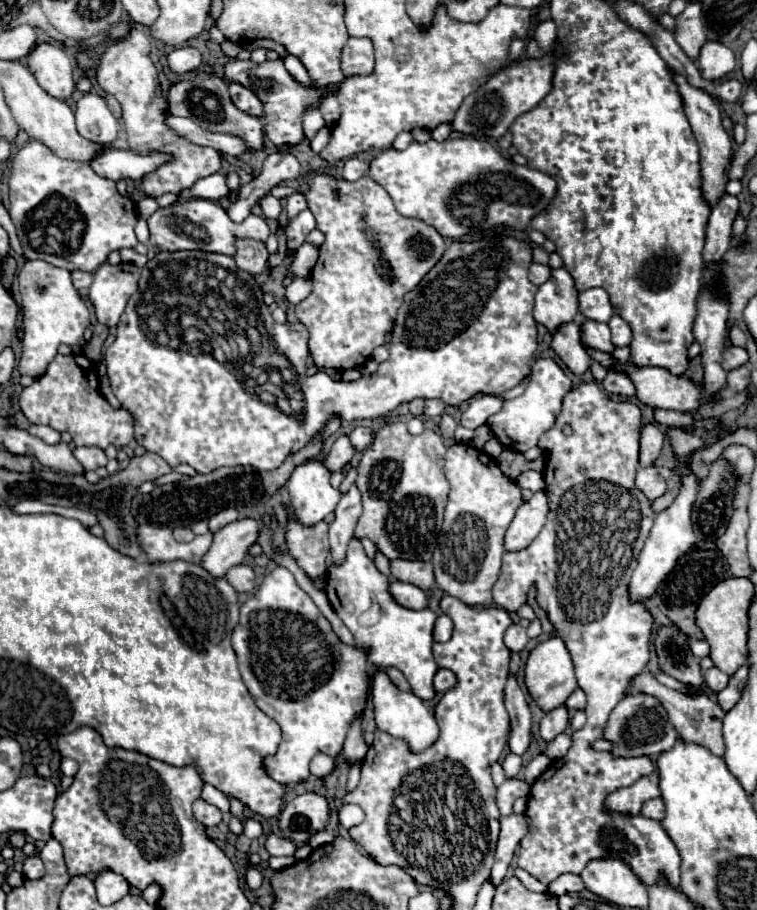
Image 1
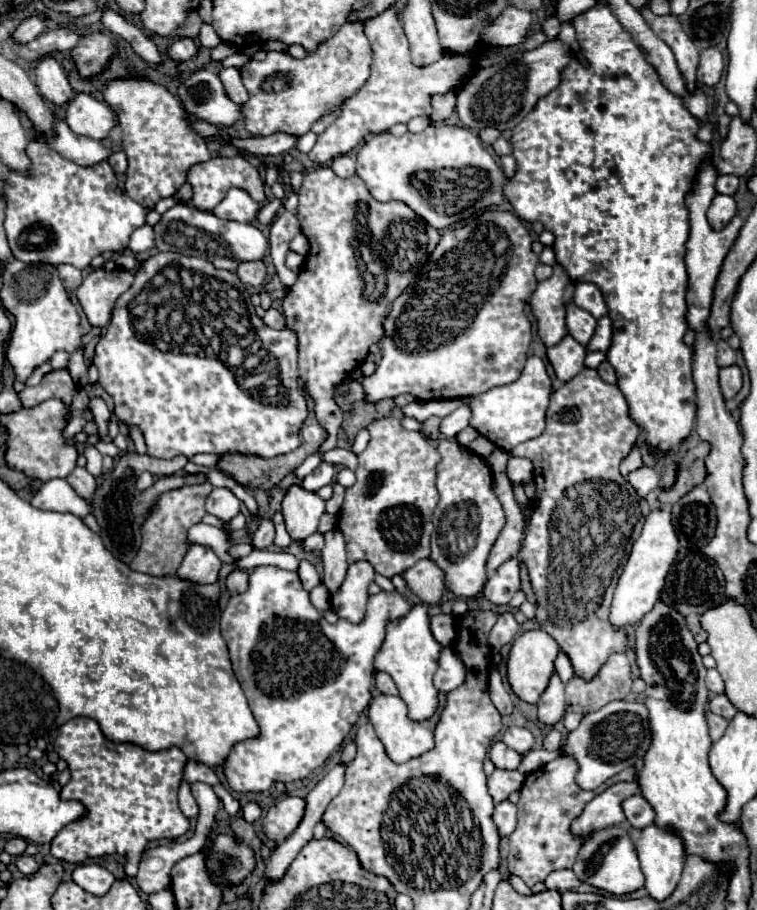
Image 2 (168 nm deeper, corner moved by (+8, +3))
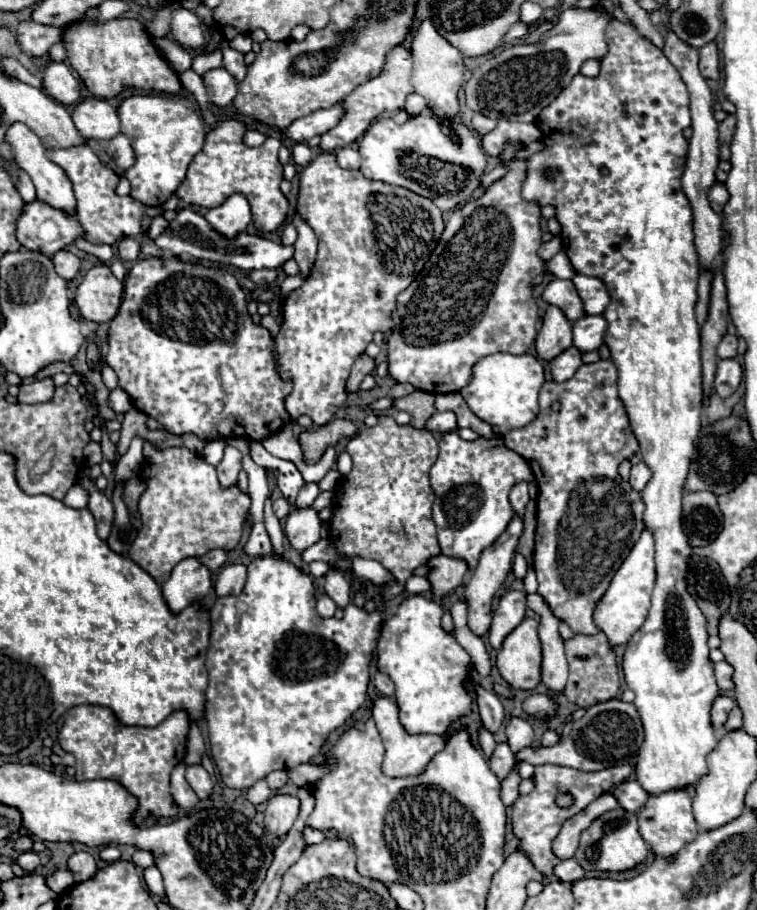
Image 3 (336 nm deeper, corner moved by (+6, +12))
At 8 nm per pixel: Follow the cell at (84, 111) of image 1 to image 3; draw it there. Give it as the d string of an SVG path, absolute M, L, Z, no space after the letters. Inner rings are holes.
M101 98L81 100L73 110L73 122L87 140L111 140L119 134L119 116L115 108Z

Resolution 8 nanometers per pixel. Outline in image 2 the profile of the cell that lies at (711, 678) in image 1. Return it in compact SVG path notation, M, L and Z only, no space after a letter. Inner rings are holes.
M709 669L707 671L707 689L711 693L721 693L723 691L723 679L721 679L717 669Z

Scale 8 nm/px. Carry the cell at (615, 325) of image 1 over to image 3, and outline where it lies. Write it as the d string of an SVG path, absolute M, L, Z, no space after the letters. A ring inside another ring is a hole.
M583 316L573 322L573 346L579 352L593 352L603 344L605 334L603 316Z

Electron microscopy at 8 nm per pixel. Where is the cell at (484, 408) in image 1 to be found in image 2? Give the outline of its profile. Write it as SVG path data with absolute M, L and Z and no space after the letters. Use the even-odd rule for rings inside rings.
M461 405L457 411L449 413L447 417L443 417L443 423L441 423L441 433L449 439L453 439L459 431L463 431L467 425L469 425L469 419L471 419L471 409L469 405Z

